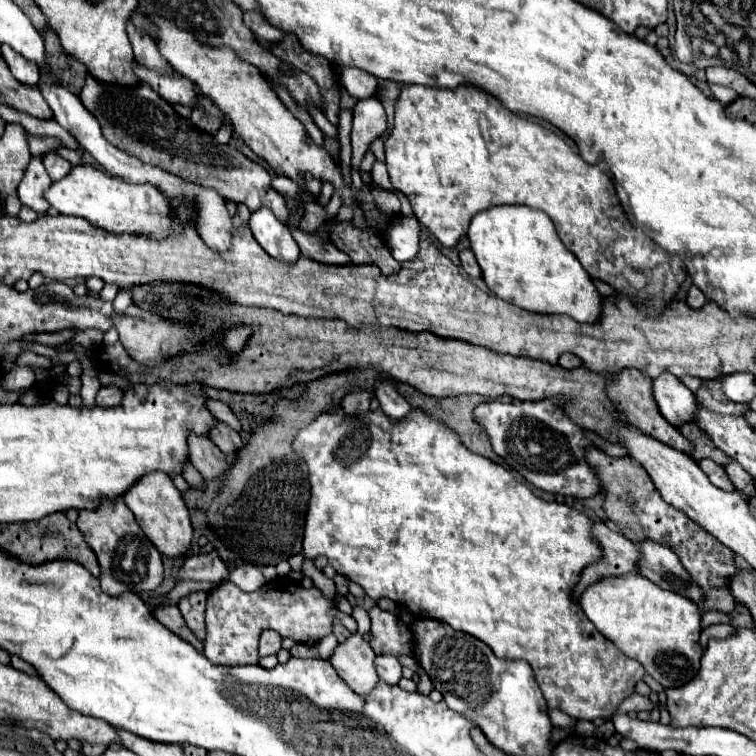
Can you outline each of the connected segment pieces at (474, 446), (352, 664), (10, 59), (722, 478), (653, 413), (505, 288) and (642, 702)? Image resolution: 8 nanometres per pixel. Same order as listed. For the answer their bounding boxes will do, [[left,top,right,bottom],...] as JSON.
[[394,381,500,463],[328,635,378,695],[2,45,40,85],[698,459,734,491],[608,369,692,455],[468,205,602,323],[616,693,660,713]]

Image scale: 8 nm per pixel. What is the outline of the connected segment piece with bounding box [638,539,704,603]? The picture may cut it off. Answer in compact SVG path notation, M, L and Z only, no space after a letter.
M646 539L640 543L640 551L642 551L642 559L638 563L640 575L656 583L658 587L676 591L678 595L692 599L694 603L704 601L704 593L694 583L690 573L684 569L680 559L672 551L668 551L668 547Z

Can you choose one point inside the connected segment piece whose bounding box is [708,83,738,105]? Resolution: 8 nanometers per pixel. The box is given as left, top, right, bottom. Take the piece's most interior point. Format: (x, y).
(723, 94)

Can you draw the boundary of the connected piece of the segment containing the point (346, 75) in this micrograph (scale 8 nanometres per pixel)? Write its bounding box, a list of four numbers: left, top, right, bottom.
[342,67,378,99]

